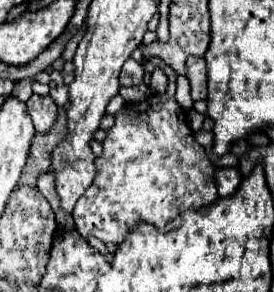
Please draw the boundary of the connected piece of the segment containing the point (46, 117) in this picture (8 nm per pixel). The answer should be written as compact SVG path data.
M31 95L31 99L27 101L27 109L29 115L33 117L33 125L37 129L37 133L49 133L57 121L59 115L59 107L53 103L53 99L49 95Z

